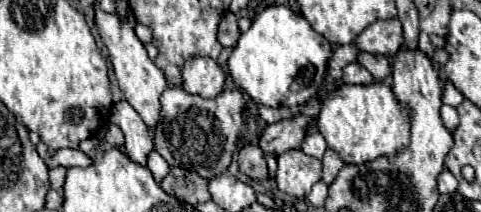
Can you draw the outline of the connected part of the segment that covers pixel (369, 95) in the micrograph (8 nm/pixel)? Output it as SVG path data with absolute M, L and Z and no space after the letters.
M379 82L371 86L343 84L323 102L317 126L327 148L337 152L345 164L365 164L379 156L395 156L409 146L409 110L397 102L389 86Z

